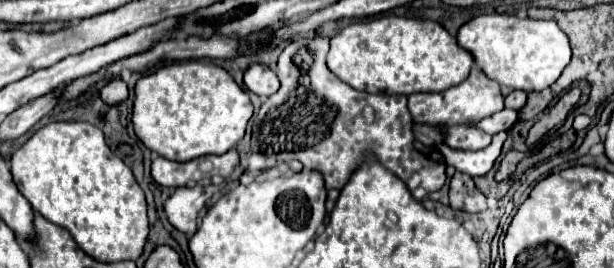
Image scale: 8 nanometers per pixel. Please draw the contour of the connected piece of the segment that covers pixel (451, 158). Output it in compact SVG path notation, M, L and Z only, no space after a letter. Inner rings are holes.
M500 131L494 135L494 141L486 147L486 149L480 149L480 151L462 151L462 149L450 149L446 143L440 145L440 153L444 155L446 163L452 165L456 171L462 171L462 173L468 173L472 177L476 175L486 175L494 161L498 159L500 155L500 149L502 149L502 143L506 141L508 133L506 131Z

